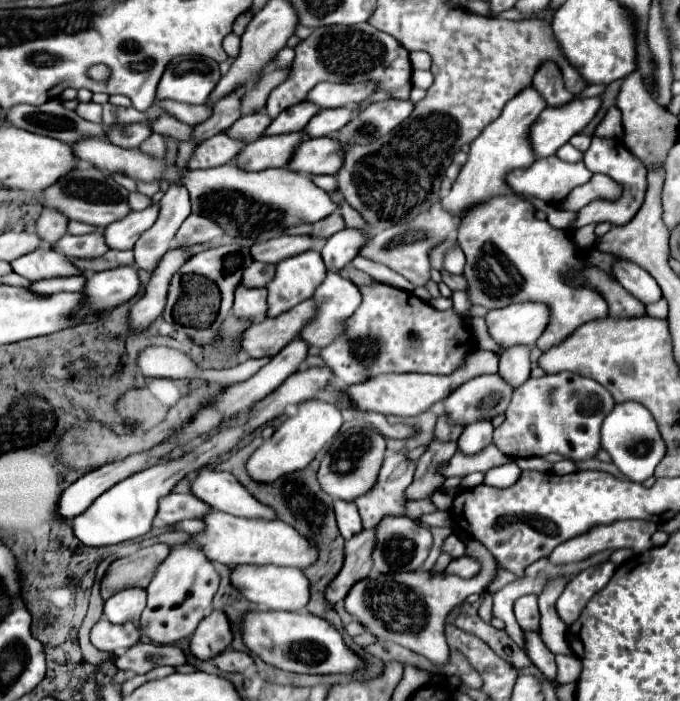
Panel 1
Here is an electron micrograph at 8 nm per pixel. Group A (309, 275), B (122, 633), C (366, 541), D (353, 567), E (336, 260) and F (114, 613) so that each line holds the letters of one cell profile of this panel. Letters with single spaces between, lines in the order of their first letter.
A
B
C D
E
F

